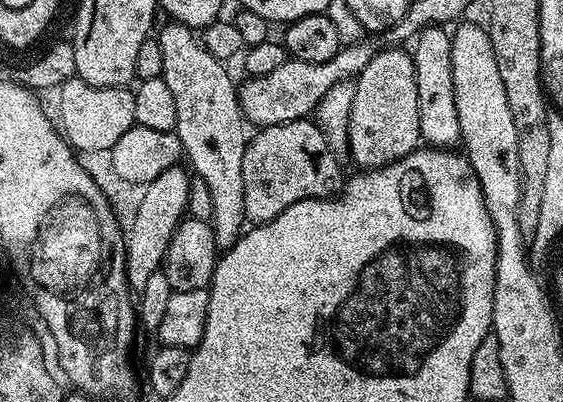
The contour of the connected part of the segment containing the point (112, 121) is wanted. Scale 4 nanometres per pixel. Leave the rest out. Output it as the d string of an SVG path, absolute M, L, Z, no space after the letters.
M73 78L62 82L55 96L59 131L67 140L69 148L77 153L101 149L112 151L122 134L136 124L134 91L131 87L94 86L85 80Z

